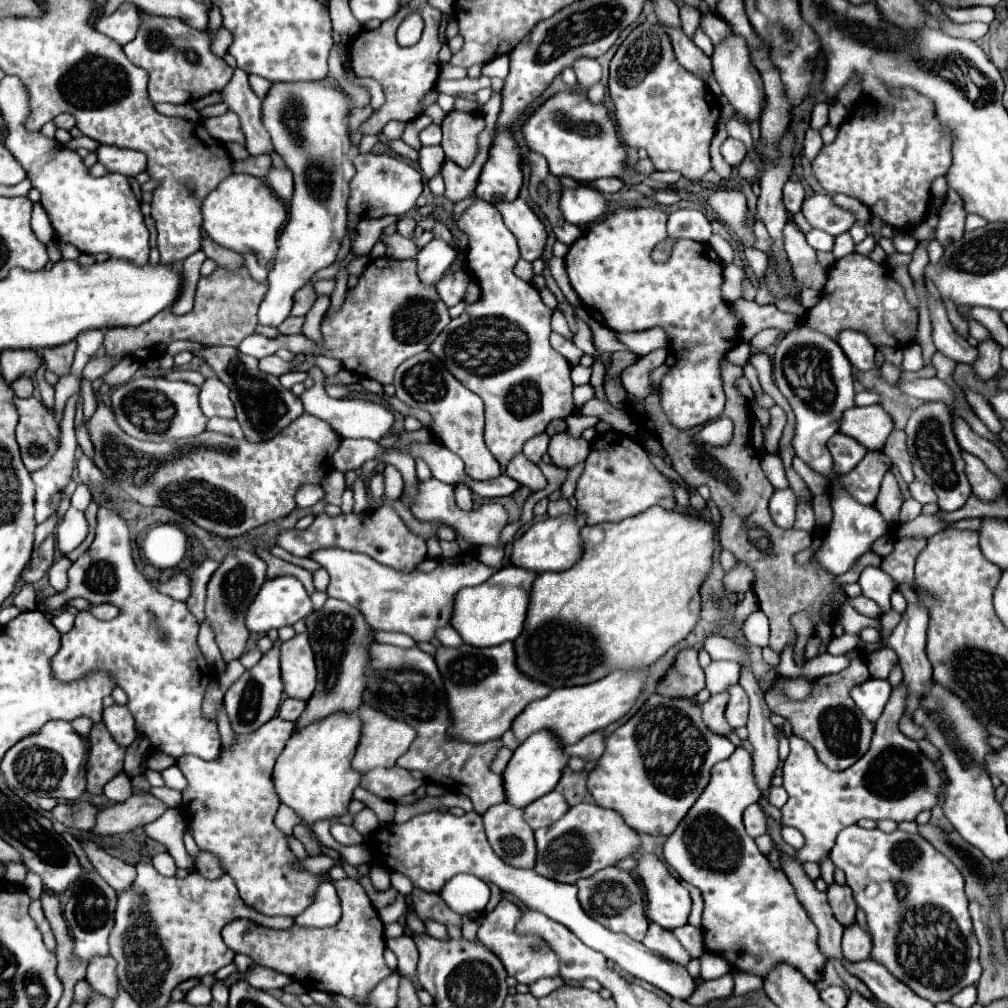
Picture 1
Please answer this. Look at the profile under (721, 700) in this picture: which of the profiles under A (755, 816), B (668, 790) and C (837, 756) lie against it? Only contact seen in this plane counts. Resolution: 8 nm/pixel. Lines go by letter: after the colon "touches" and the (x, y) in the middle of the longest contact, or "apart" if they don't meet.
A: apart
B: touches (707, 726)
C: apart

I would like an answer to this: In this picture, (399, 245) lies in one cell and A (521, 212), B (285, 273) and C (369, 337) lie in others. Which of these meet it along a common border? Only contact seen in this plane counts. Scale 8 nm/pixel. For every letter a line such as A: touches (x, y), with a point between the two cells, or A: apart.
A: apart
B: apart
C: touches (399, 259)

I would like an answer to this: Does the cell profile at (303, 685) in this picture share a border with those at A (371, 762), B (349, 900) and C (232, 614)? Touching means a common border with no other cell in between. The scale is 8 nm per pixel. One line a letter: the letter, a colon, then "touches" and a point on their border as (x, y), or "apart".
A: apart
B: apart
C: apart

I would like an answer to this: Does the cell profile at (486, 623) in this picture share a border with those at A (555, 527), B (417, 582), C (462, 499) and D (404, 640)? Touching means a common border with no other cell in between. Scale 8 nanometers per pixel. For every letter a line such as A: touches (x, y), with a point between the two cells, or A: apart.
A: touches (525, 569)
B: touches (468, 586)
C: apart
D: apart

